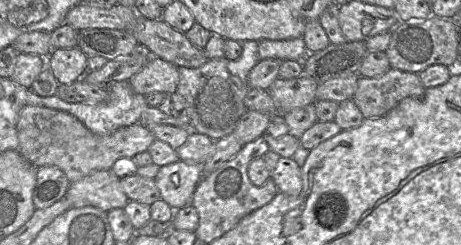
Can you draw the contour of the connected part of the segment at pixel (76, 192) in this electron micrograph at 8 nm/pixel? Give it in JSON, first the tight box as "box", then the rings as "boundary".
{"box":[66,169,129,212],"boundary":[[[111,169],[100,170],[70,182],[66,198],[71,207],[93,206],[108,212],[115,208],[124,208],[129,199],[122,190],[120,178]]]}

